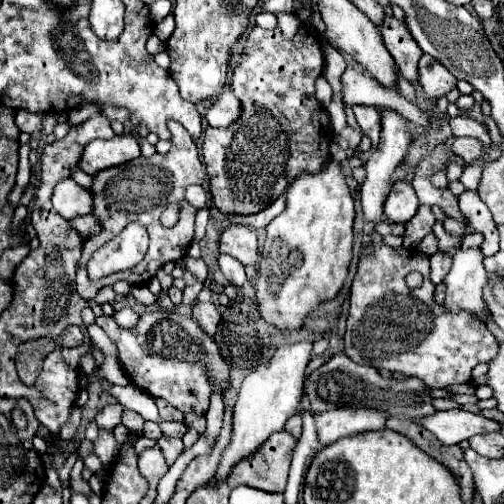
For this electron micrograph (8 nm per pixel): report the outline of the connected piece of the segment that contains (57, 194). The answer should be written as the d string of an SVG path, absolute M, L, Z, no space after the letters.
M72 178L58 182L58 186L54 188L52 204L54 210L66 220L92 214L92 194L78 186Z

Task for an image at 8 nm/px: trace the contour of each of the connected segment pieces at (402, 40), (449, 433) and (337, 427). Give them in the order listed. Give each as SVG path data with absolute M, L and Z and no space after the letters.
M386 16L380 26L384 44L388 52L394 56L400 74L408 82L418 82L418 60L422 56L420 46L412 38L404 20L396 20L394 16Z
M470 410L438 412L434 416L420 418L418 424L426 426L426 430L430 430L446 446L460 444L476 434L488 434L500 430L500 424L496 420L488 420Z
M334 408L322 414L314 414L316 434L320 444L332 444L344 436L360 434L366 430L380 430L386 424L388 414L366 408Z

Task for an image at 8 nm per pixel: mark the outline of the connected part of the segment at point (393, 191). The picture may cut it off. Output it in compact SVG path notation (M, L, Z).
M398 180L390 188L390 194L388 194L386 202L384 202L384 212L386 212L388 220L406 224L416 214L418 206L420 204L418 204L414 188L408 182Z

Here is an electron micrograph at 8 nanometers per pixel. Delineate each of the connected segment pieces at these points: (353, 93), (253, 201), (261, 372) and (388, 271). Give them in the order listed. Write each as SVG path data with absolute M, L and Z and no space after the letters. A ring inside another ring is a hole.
M346 68L340 82L342 82L342 98L344 98L344 104L348 106L366 104L366 106L392 108L404 118L408 118L408 122L412 124L418 124L424 128L428 128L430 124L430 118L422 108L408 102L404 96L400 96L398 90L378 86L378 82L374 82L362 68Z
M252 28L244 44L244 60L232 76L232 90L242 102L242 118L228 128L208 126L202 142L202 156L210 176L210 194L214 206L224 214L256 214L268 208L300 174L318 174L330 160L330 118L314 96L314 82L324 70L324 54L318 34L300 28L294 40L284 40L280 28Z
M300 342L296 346L282 346L266 362L264 368L258 368L258 370L254 370L252 374L248 374L244 378L238 402L234 406L232 438L230 438L230 444L226 446L226 450L222 454L216 476L210 482L212 486L220 486L230 476L232 468L240 460L250 458L252 454L256 454L261 444L271 434L281 431L286 421L294 415L294 410L296 410L296 406L300 402L300 394L302 394L304 370L306 370L306 366L310 362L310 350L312 350L312 344L308 344L308 342Z
M372 242L362 248L358 272L350 288L350 312L344 336L344 354L356 364L368 364L374 368L384 368L404 376L416 376L424 380L428 388L446 388L452 384L466 384L472 380L472 370L480 362L490 362L498 354L498 340L488 332L488 328L470 314L454 314L446 306L434 302L434 284L430 280L430 258L416 248L390 248L374 246ZM418 270L424 276L420 288L408 288L406 274Z

